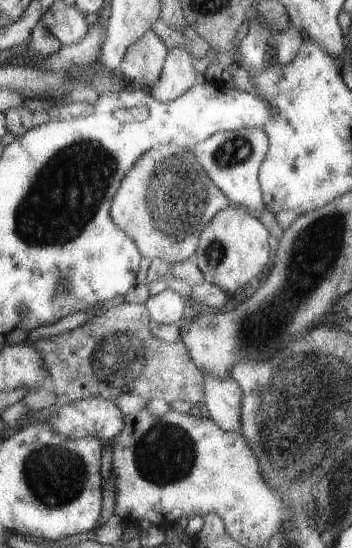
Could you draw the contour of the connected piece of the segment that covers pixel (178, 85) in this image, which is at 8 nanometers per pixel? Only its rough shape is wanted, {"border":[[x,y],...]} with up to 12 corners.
{"border":[[185,47],[169,50],[159,79],[148,87],[168,102],[196,82]]}

